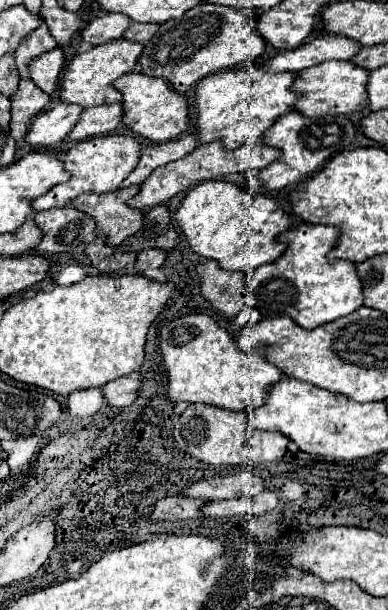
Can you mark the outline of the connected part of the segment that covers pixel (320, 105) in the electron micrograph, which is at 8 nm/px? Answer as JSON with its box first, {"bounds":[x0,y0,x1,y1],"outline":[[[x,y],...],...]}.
{"bounds":[293,61,369,119],"outline":[[[323,61],[321,65],[303,69],[297,73],[293,81],[293,91],[299,93],[295,111],[305,113],[305,117],[309,119],[327,117],[327,115],[347,115],[353,111],[361,111],[363,105],[367,103],[367,95],[365,95],[367,79],[369,79],[369,73],[349,61]]]}

